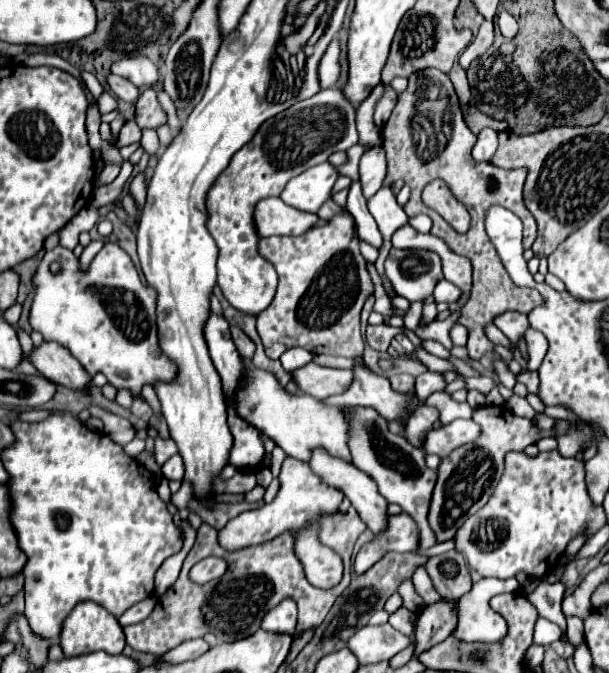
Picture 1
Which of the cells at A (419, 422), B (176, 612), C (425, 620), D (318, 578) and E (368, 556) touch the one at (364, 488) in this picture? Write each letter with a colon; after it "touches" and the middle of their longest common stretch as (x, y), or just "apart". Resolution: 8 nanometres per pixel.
A: apart
B: touches (360, 516)
C: apart
D: touches (323, 481)
E: touches (384, 527)

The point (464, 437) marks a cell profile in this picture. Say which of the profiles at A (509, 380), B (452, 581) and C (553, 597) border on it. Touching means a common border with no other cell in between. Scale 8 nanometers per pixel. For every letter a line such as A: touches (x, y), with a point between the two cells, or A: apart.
A: apart
B: apart
C: apart

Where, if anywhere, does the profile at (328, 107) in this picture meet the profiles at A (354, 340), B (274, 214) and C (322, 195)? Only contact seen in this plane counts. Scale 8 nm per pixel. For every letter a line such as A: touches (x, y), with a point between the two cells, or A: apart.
A: touches (276, 272)
B: touches (254, 211)
C: touches (299, 174)

